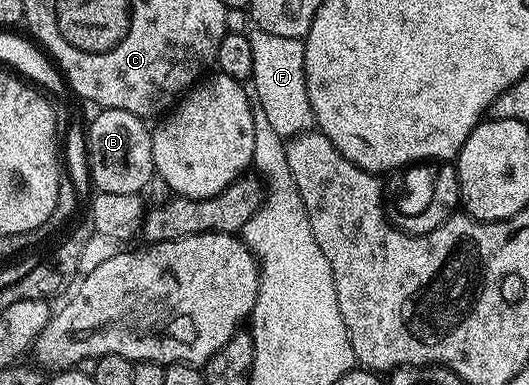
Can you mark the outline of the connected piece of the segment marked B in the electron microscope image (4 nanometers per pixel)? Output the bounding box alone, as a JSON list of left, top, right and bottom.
[86,109,156,195]

